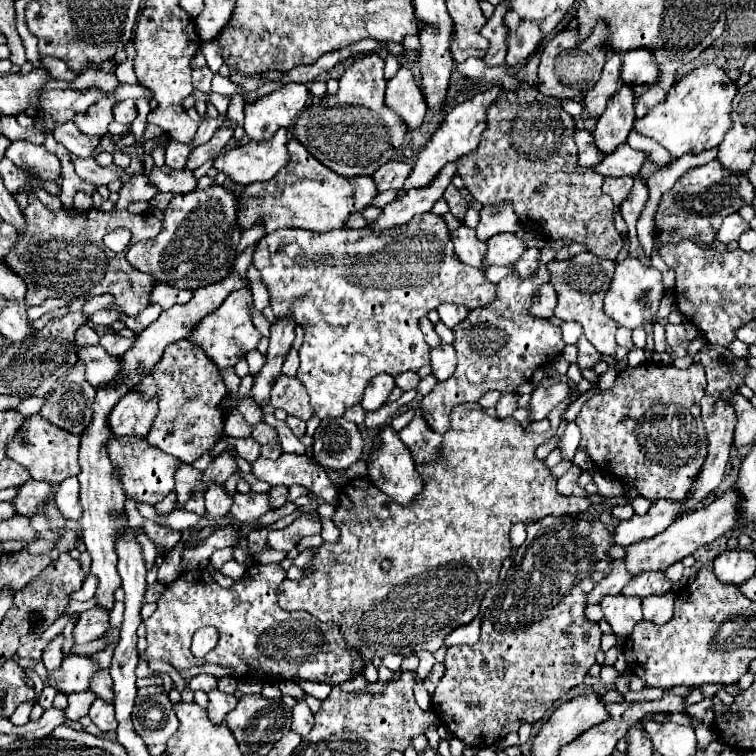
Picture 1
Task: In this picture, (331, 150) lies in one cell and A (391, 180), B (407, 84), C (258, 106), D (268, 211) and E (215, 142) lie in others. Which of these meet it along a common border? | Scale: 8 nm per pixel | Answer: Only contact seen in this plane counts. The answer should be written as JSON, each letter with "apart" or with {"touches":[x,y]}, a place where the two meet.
{"A":{"touches":[381,165]},"B":{"touches":[393,110]},"C":{"touches":[300,115]},"D":{"touches":[324,163]},"E":"apart"}

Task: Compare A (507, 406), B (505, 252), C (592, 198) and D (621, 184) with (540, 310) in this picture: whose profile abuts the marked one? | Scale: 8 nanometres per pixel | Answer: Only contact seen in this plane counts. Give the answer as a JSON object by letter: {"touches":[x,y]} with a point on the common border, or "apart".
{"A":"apart","B":"apart","C":"apart","D":"apart"}

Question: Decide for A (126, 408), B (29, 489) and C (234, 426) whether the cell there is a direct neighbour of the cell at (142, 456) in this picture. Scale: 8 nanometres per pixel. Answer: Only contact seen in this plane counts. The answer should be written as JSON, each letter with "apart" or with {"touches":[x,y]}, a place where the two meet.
{"A":{"touches":[132,434]},"B":"apart","C":"apart"}

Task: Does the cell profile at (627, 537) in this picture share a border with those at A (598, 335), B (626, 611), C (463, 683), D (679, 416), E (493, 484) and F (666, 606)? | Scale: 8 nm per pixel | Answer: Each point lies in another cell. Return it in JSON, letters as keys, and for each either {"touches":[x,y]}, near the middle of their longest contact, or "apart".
{"A":"apart","B":"apart","C":{"touches":[612,536]},"D":{"touches":[669,499]},"E":"apart","F":"apart"}

